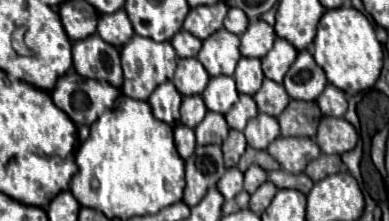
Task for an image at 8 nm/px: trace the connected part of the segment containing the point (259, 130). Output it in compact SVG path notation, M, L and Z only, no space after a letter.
M259 113L247 123L243 133L247 137L247 145L251 145L253 149L267 149L269 143L279 137L279 123L275 117Z

